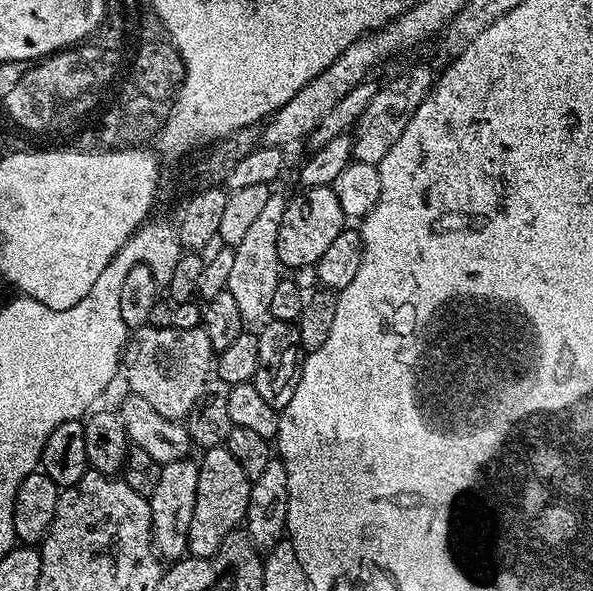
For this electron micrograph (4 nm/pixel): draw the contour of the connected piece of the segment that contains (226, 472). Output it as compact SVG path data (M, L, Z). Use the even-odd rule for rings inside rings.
M225 446L206 449L202 456L203 460L198 461L197 502L193 506L193 522L189 522L187 531L187 552L192 556L213 554L228 534L246 521L252 485L237 458L233 458Z

